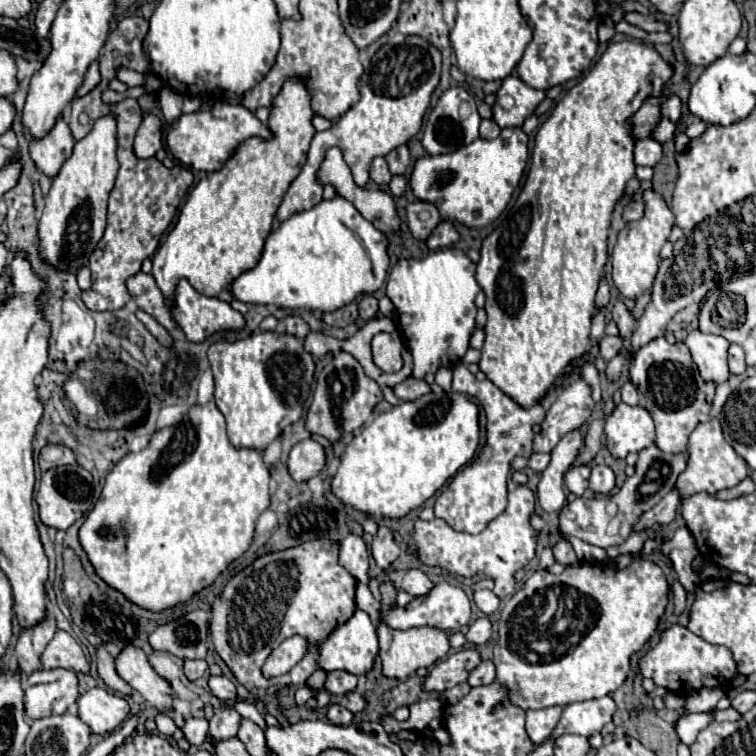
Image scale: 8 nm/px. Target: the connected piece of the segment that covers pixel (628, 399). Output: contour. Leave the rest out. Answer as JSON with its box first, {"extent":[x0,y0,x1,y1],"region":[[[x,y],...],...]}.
{"extent":[621,382,637,406],"region":[[[625,382],[621,386],[621,398],[623,398],[625,404],[631,404],[631,406],[637,404],[637,390],[635,390],[635,386],[631,382]]]}

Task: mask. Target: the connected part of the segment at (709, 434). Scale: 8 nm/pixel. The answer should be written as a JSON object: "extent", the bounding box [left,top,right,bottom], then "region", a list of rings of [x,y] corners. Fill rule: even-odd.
{"extent":[675,420,749,498],"region":[[[709,420],[705,424],[699,424],[691,436],[689,436],[689,450],[687,450],[687,468],[679,474],[679,480],[675,484],[679,498],[687,498],[699,492],[717,492],[725,488],[737,486],[743,478],[749,476],[747,462],[735,454],[735,450],[725,442],[719,420]]]}

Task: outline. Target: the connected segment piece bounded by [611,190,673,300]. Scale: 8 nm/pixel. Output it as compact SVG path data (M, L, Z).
M645 190L643 198L645 198L645 216L641 220L629 222L625 230L621 230L611 254L613 284L619 288L623 298L631 298L631 300L637 300L641 294L651 290L651 284L655 280L661 262L659 250L667 242L673 228L673 214L667 208L665 200L655 190Z

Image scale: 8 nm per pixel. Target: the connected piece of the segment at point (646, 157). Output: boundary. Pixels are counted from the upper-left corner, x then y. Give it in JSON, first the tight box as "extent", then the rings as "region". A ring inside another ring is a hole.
{"extent":[633,138,663,166],"region":[[[653,138],[637,140],[635,148],[633,148],[633,156],[635,156],[635,162],[639,166],[655,166],[661,160],[661,156],[663,156],[663,148]]]}

